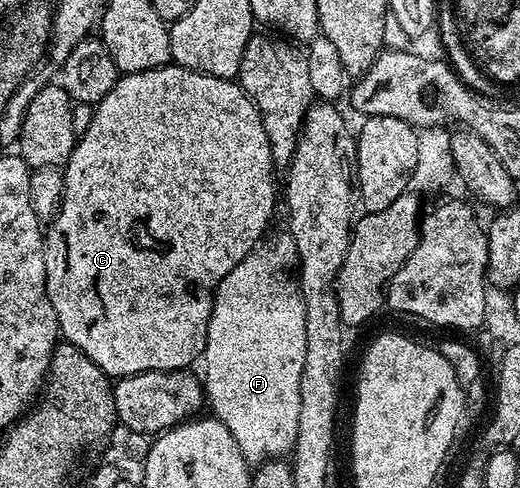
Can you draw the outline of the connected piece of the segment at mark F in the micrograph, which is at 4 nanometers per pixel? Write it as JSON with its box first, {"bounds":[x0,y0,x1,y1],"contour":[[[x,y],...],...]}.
{"bounds":[202,232,306,466],"contour":[[[281,232],[265,244],[243,258],[219,282],[202,355],[202,384],[207,405],[211,406],[213,417],[226,425],[243,458],[252,466],[291,453],[297,438],[302,365],[306,356],[305,302],[297,276],[297,246],[287,232]]]}

